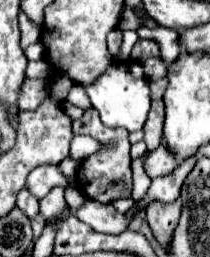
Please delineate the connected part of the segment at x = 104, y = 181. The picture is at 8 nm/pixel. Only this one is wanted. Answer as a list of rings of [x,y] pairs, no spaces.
[[[92,108],[92,110],[86,110],[80,120],[72,122],[72,132],[92,136],[98,142],[106,144],[104,150],[100,150],[98,154],[92,154],[90,158],[86,158],[78,168],[76,184],[86,194],[86,198],[92,198],[92,200],[98,200],[98,202],[114,202],[118,198],[132,196],[130,142],[128,142],[126,128],[108,128],[108,126],[104,126],[98,118],[98,112],[94,112],[94,108]]]

